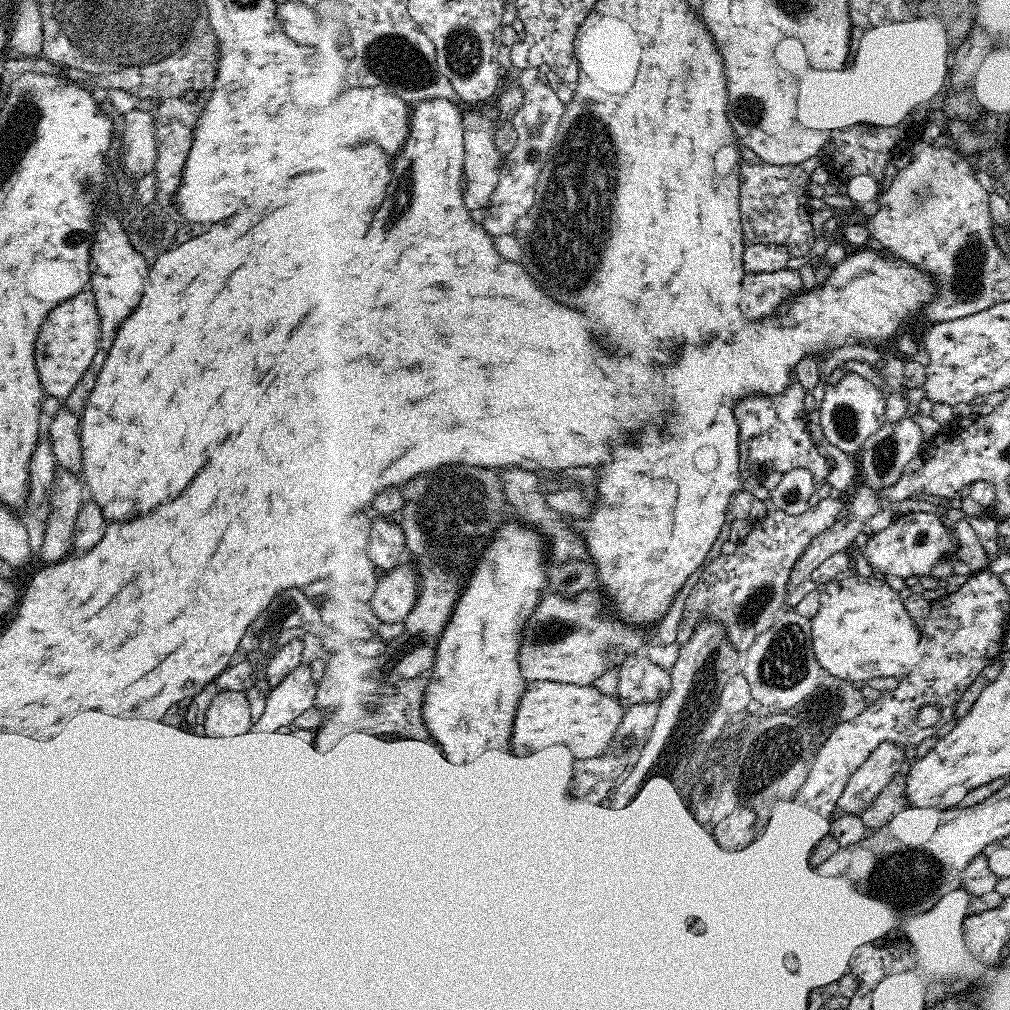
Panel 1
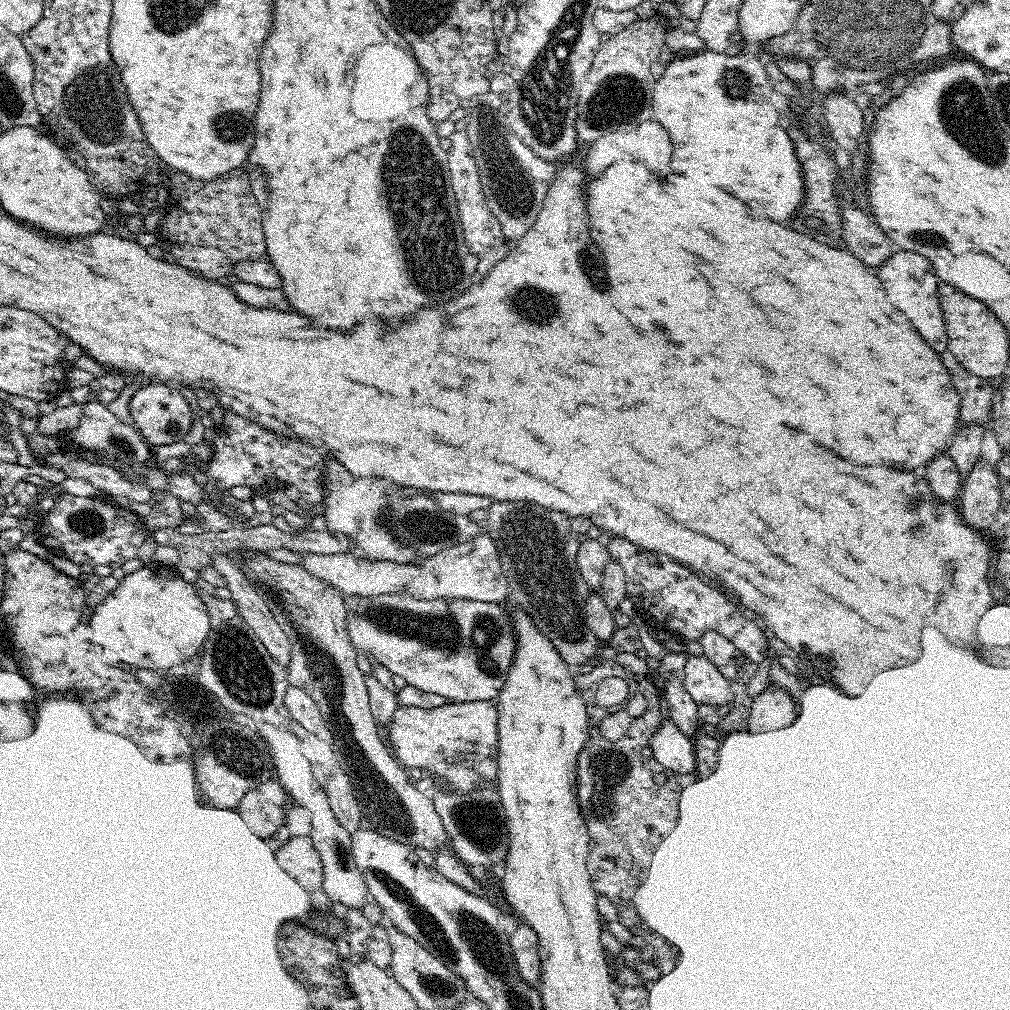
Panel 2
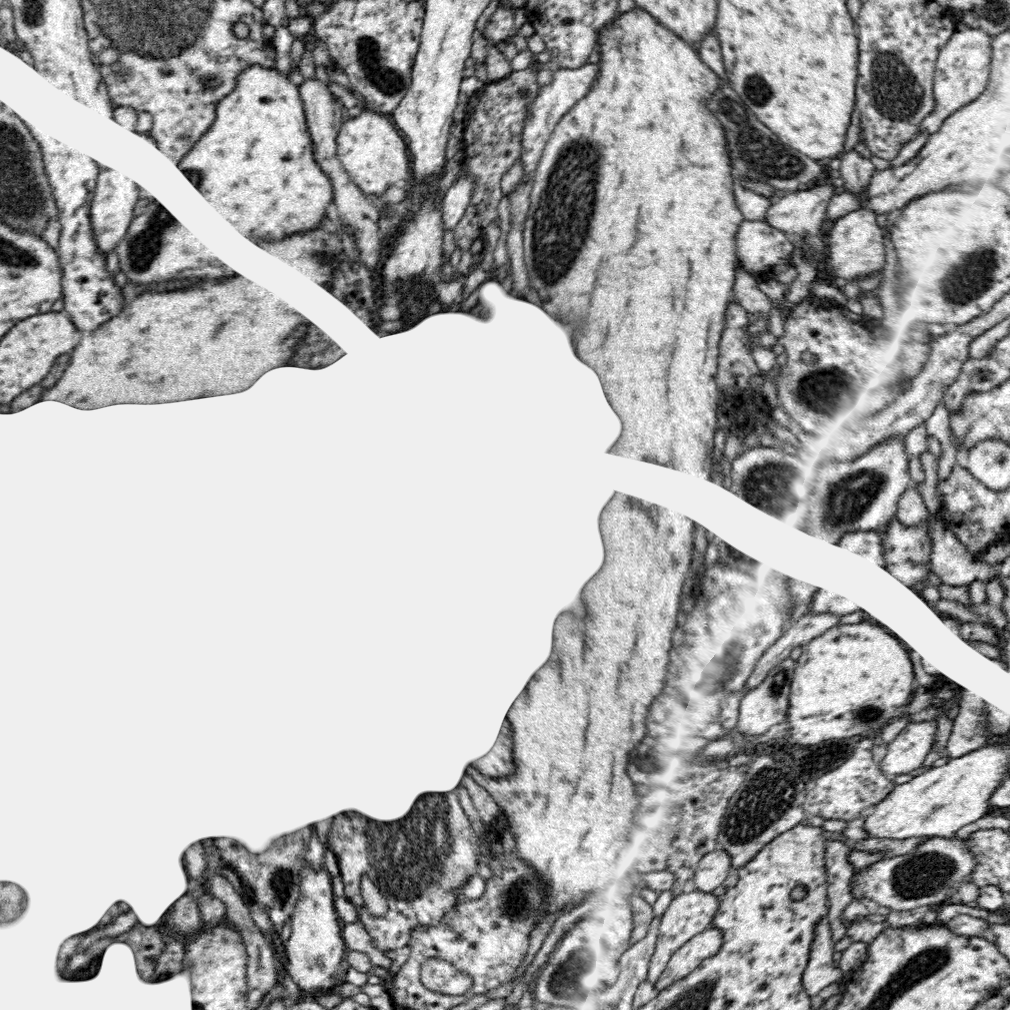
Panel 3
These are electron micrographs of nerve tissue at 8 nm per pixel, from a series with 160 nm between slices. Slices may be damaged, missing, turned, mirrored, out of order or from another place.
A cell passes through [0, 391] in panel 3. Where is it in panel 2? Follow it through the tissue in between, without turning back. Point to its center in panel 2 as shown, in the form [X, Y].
[977, 340]

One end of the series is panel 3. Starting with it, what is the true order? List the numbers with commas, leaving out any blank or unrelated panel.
3, 1, 2

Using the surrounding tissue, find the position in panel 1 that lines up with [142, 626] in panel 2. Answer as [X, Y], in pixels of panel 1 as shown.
[873, 639]

